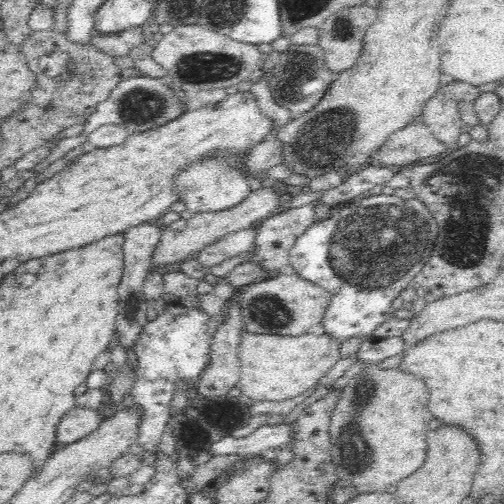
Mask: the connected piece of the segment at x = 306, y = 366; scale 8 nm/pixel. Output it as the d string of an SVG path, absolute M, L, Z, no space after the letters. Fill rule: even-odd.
M244 330L238 350L241 370L237 387L256 400L288 400L316 385L338 360L341 343L321 330L301 336L254 334Z

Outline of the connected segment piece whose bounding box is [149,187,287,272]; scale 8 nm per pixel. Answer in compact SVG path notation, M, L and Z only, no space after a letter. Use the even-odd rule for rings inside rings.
M261 187L260 189L252 191L250 196L248 196L244 202L236 204L236 207L232 206L232 208L228 208L228 210L218 212L194 213L188 220L186 228L182 231L171 230L167 227L163 227L159 244L156 246L156 251L152 251L153 264L151 265L149 272L154 272L152 267L159 267L159 265L164 266L167 263L179 264L184 262L185 260L195 256L203 247L213 244L215 241L221 240L228 234L233 234L234 232L239 232L240 230L255 228L264 220L267 220L276 212L283 209L286 199L287 197L285 196L279 196L274 187Z

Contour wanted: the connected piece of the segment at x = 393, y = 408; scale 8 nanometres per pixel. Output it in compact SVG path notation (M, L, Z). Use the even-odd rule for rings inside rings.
M379 363L370 364L351 378L341 390L329 426L338 486L354 487L359 493L392 490L392 484L416 472L426 460L426 432L430 432L428 424L432 422L432 414L426 412L428 396L424 380L410 372L402 372L400 367L385 369Z

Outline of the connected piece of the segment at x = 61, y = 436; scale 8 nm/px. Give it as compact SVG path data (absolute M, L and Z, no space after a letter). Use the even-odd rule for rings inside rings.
M74 406L64 414L57 424L56 443L67 445L76 442L94 432L104 420L105 417L100 415L98 409L92 410L91 408Z

